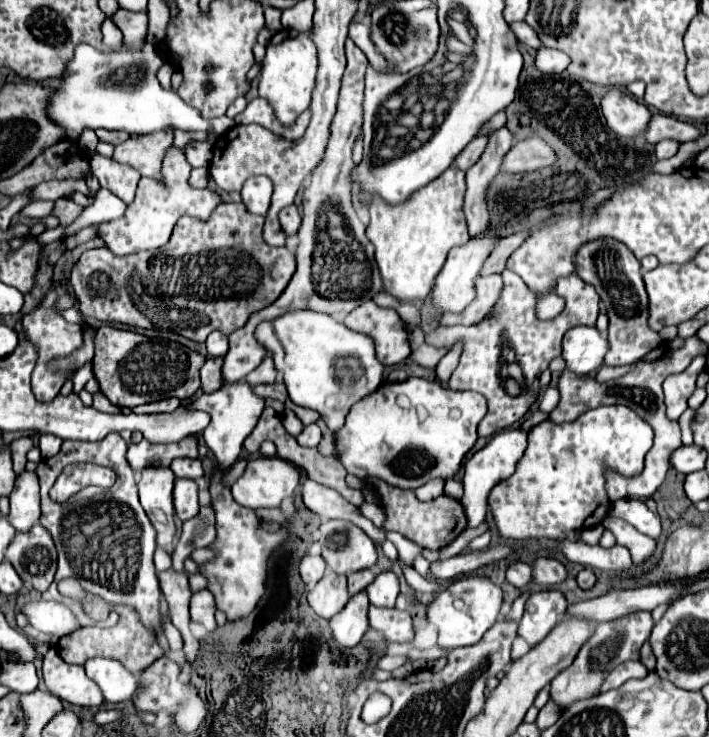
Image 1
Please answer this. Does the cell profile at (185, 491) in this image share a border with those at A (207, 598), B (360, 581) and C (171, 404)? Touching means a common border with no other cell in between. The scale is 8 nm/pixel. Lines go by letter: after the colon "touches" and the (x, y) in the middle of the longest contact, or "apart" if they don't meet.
A: apart
B: apart
C: apart

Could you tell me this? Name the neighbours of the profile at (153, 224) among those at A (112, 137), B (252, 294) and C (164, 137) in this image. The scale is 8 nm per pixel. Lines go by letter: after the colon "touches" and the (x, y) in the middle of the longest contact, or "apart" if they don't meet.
A: apart
B: touches (167, 240)
C: touches (161, 167)

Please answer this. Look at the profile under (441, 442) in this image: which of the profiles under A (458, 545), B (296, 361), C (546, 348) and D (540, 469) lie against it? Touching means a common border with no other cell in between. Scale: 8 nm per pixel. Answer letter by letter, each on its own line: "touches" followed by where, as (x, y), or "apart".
A: apart
B: touches (354, 405)
C: touches (476, 392)
D: apart

